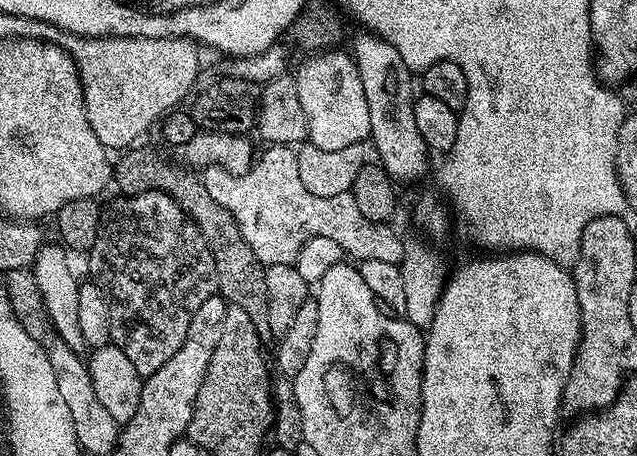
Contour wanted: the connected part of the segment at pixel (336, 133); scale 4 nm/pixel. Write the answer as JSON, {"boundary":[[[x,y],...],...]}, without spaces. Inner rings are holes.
{"boundary":[[[336,49],[311,54],[296,71],[294,80],[300,92],[300,105],[308,121],[309,142],[320,149],[348,149],[348,145],[366,143],[370,138],[368,100],[364,98],[364,81],[349,50]]]}

